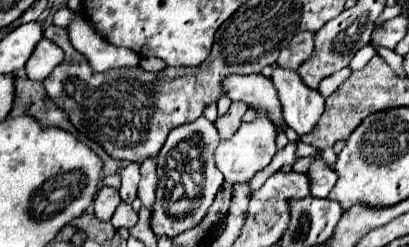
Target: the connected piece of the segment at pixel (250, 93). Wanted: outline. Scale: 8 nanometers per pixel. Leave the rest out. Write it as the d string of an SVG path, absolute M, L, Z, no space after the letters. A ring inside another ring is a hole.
M261 73L251 75L229 75L223 83L225 93L233 101L245 101L249 107L257 111L265 111L269 121L273 121L277 131L285 129L285 121L281 117L281 101L277 97L277 89L269 77Z

